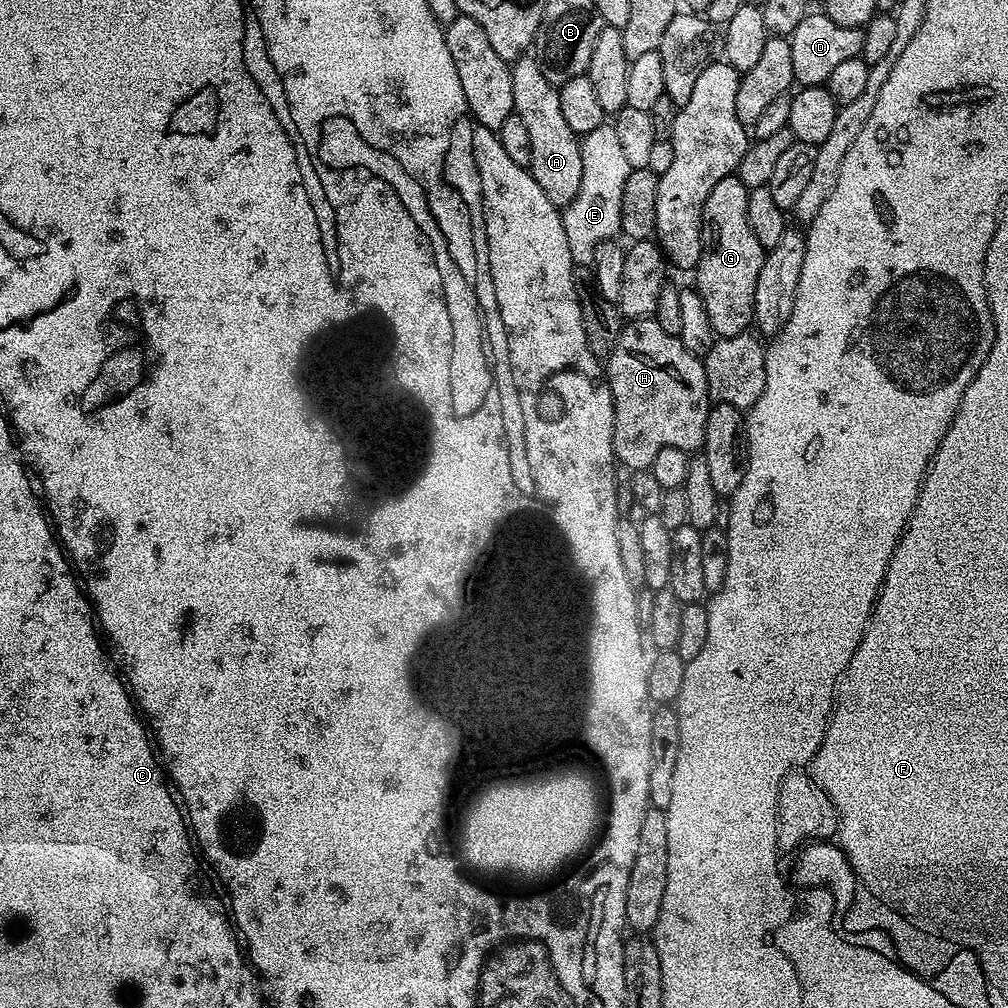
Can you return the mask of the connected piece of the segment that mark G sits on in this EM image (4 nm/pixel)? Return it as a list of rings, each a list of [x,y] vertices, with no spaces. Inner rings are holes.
[[[739,175],[722,178],[722,182],[718,182],[714,190],[710,190],[710,198],[706,198],[706,206],[702,210],[702,254],[700,263],[694,269],[694,287],[700,293],[702,306],[706,306],[710,326],[717,337],[742,334],[749,331],[754,324],[754,286],[758,286],[758,270],[762,270],[766,250],[760,245],[758,238],[754,238],[754,230],[750,230],[750,218],[746,218],[748,190],[749,188],[740,181]]]

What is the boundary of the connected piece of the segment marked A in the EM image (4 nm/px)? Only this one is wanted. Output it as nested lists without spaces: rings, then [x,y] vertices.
[[[525,54],[511,65],[512,85],[514,86],[514,115],[522,118],[530,134],[530,169],[533,178],[542,186],[542,191],[554,206],[567,208],[582,186],[581,137],[564,121],[558,102],[559,87],[552,84],[542,74],[542,66],[535,55]]]

